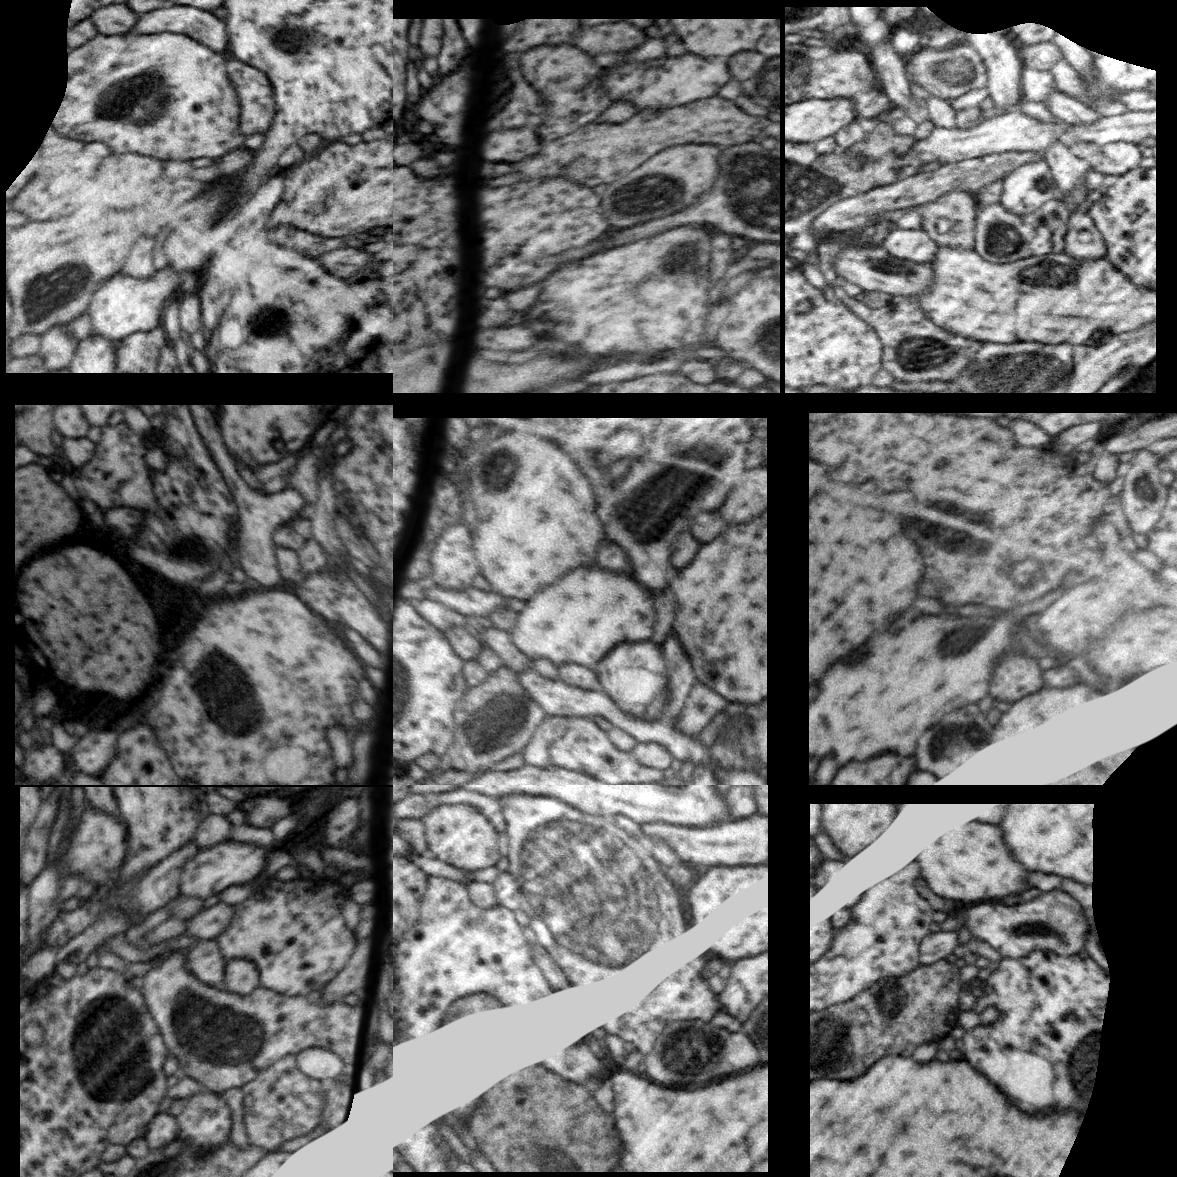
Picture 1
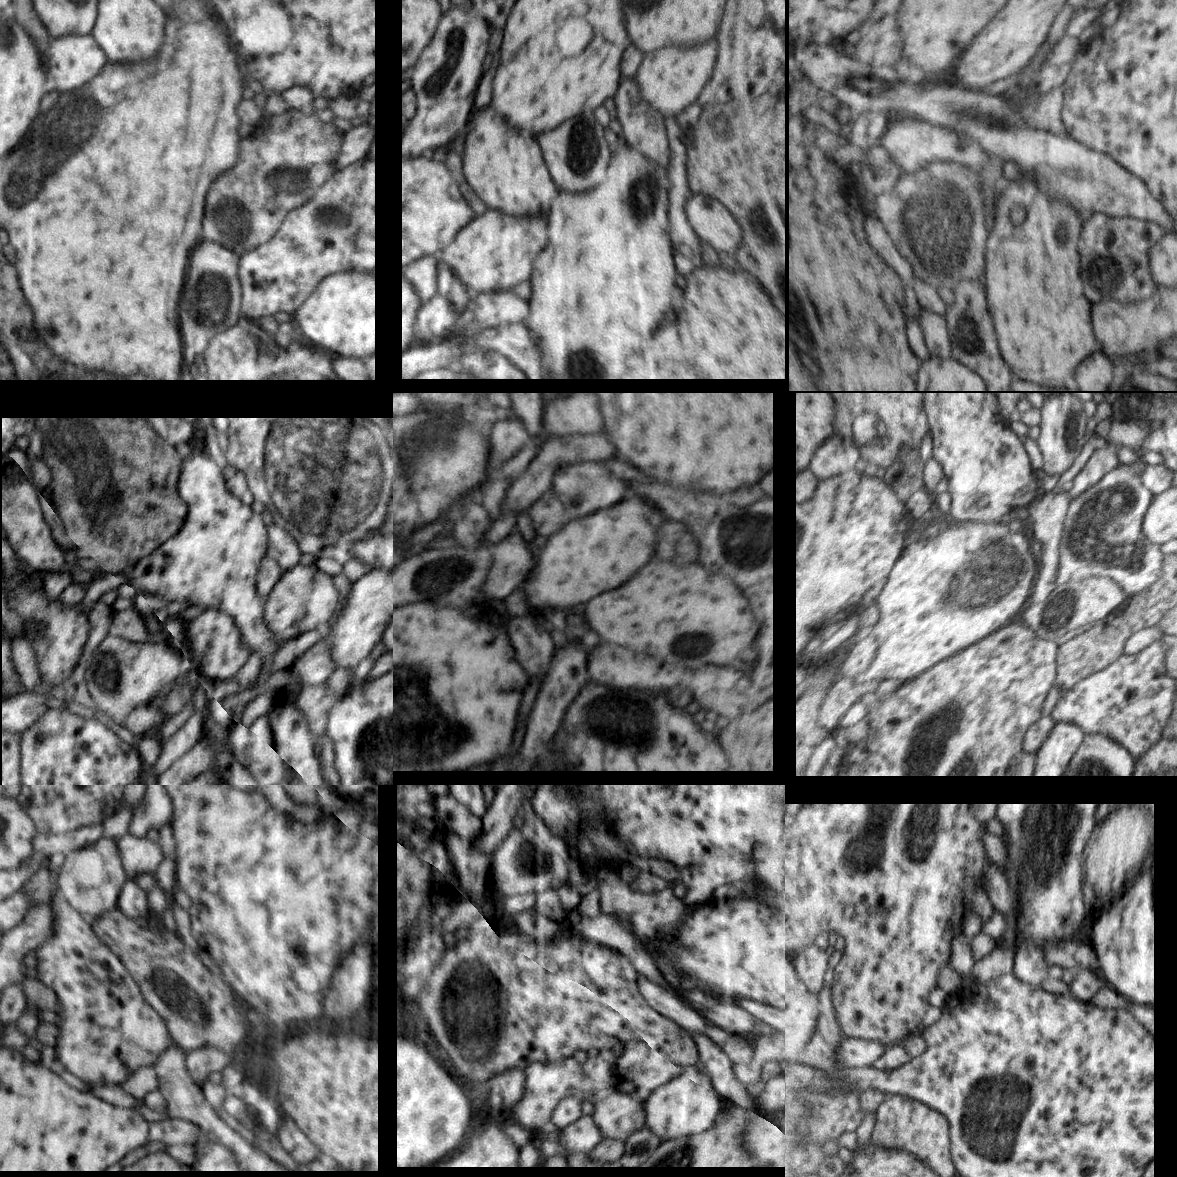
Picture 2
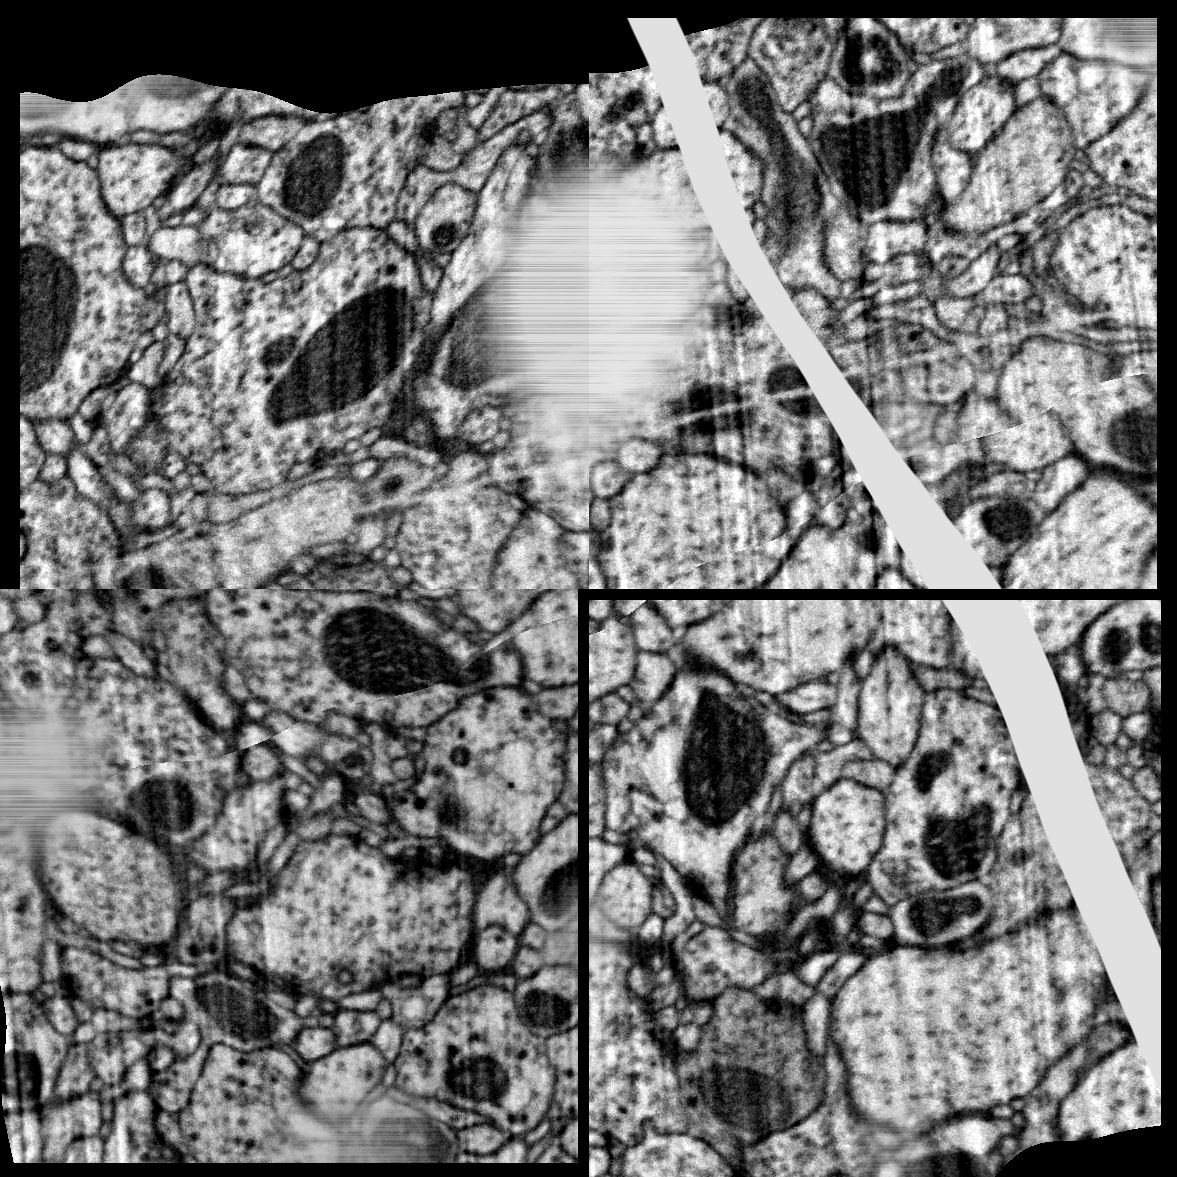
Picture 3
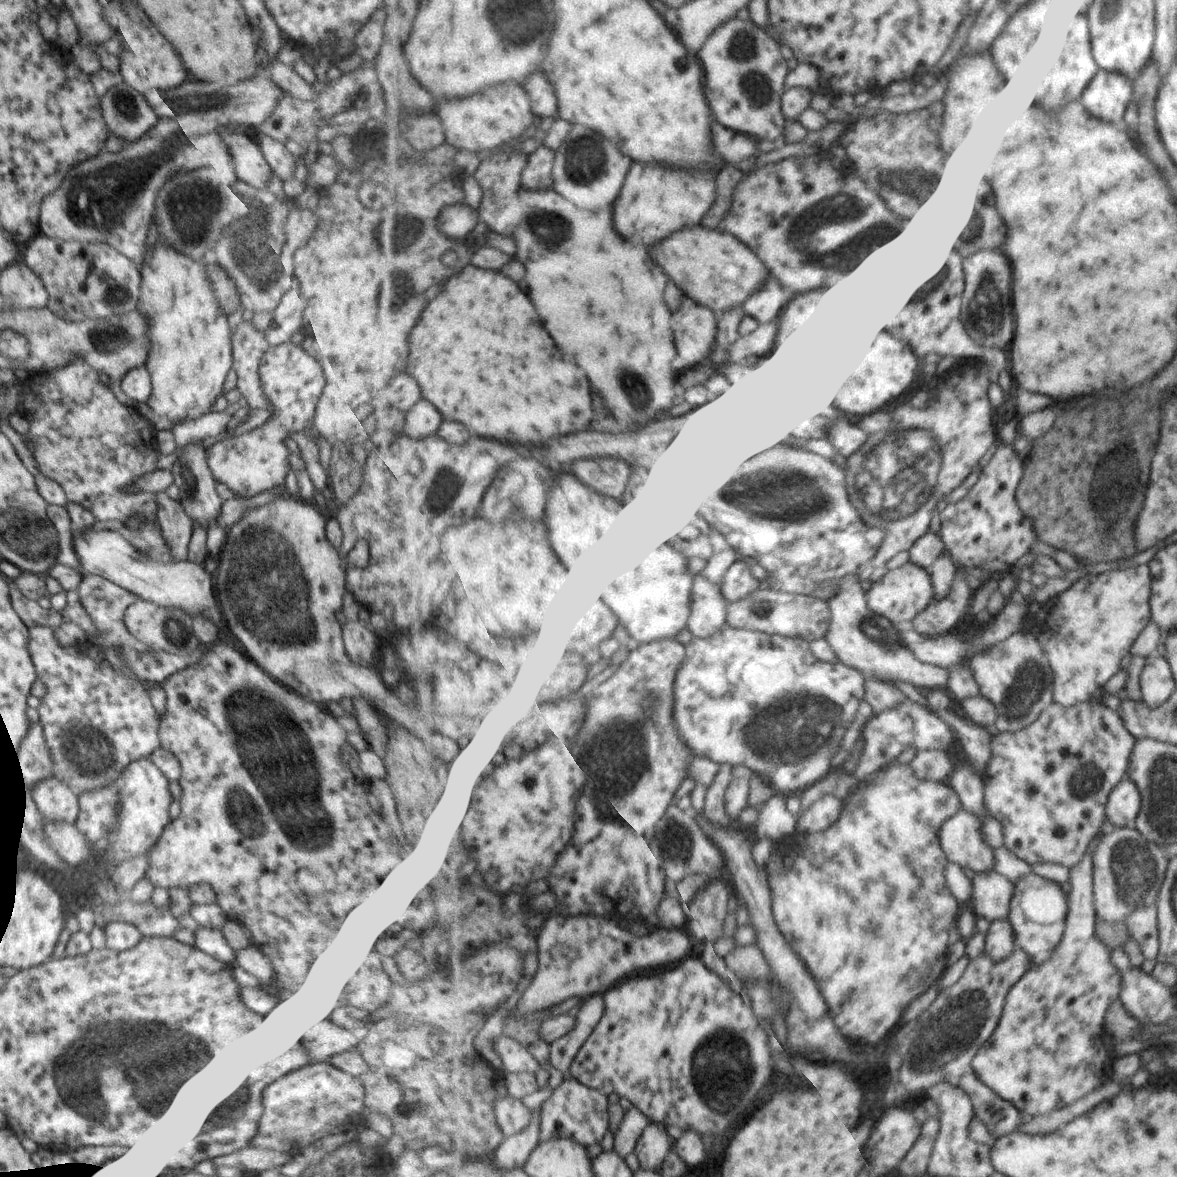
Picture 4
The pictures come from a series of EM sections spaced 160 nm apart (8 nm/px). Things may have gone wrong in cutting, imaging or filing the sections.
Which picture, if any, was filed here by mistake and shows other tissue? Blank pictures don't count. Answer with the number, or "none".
none

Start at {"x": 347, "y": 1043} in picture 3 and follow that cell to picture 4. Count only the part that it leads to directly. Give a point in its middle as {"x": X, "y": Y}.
{"x": 993, "y": 893}

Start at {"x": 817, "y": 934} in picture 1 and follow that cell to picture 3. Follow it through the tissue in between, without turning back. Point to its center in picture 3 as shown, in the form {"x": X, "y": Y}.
{"x": 847, "y": 827}

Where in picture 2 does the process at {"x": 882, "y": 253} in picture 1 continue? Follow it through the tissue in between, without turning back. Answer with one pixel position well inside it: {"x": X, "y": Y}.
{"x": 1063, "y": 423}

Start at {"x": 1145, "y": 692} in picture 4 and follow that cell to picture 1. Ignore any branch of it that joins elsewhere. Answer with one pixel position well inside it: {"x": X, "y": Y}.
{"x": 320, "y": 1064}

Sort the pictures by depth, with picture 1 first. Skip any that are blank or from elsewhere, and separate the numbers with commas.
1, 2, 4, 3

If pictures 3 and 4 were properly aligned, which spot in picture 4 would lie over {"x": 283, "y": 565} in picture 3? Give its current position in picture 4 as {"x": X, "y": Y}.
{"x": 491, "y": 871}

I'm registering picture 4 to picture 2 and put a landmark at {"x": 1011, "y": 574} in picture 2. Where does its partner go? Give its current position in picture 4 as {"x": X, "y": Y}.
{"x": 231, "y": 590}

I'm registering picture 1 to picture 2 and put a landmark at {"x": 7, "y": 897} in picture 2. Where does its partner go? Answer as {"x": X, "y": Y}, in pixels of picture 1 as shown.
{"x": 128, "y": 957}

